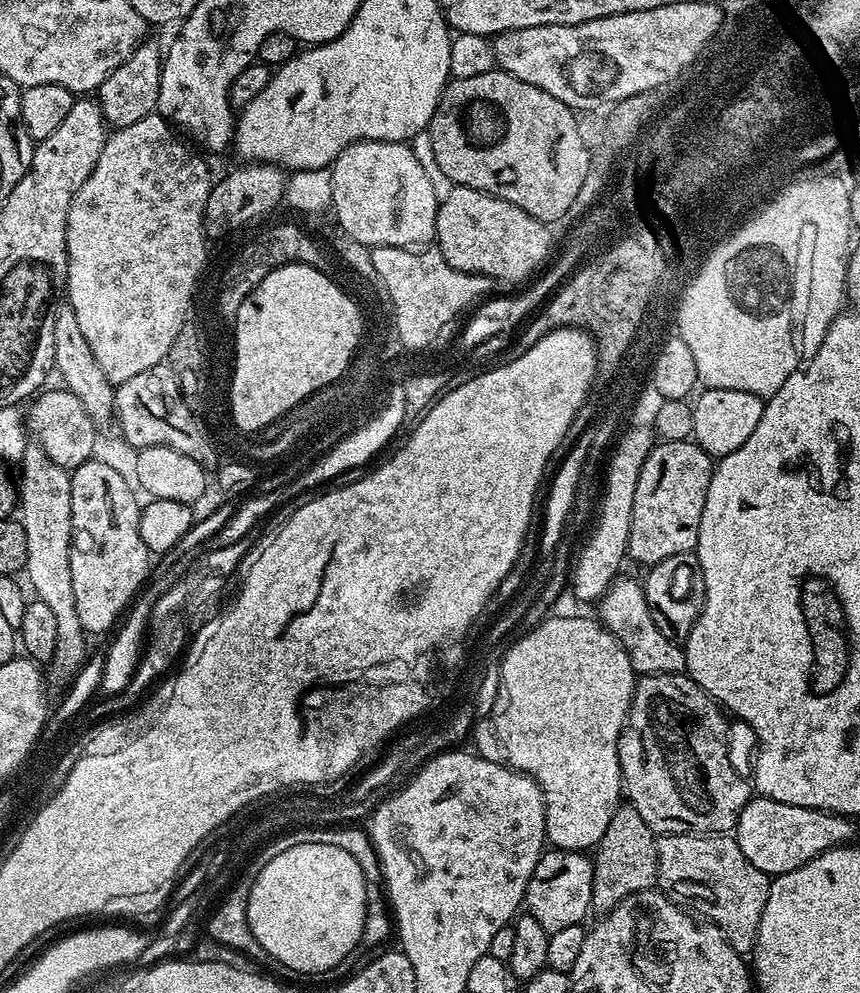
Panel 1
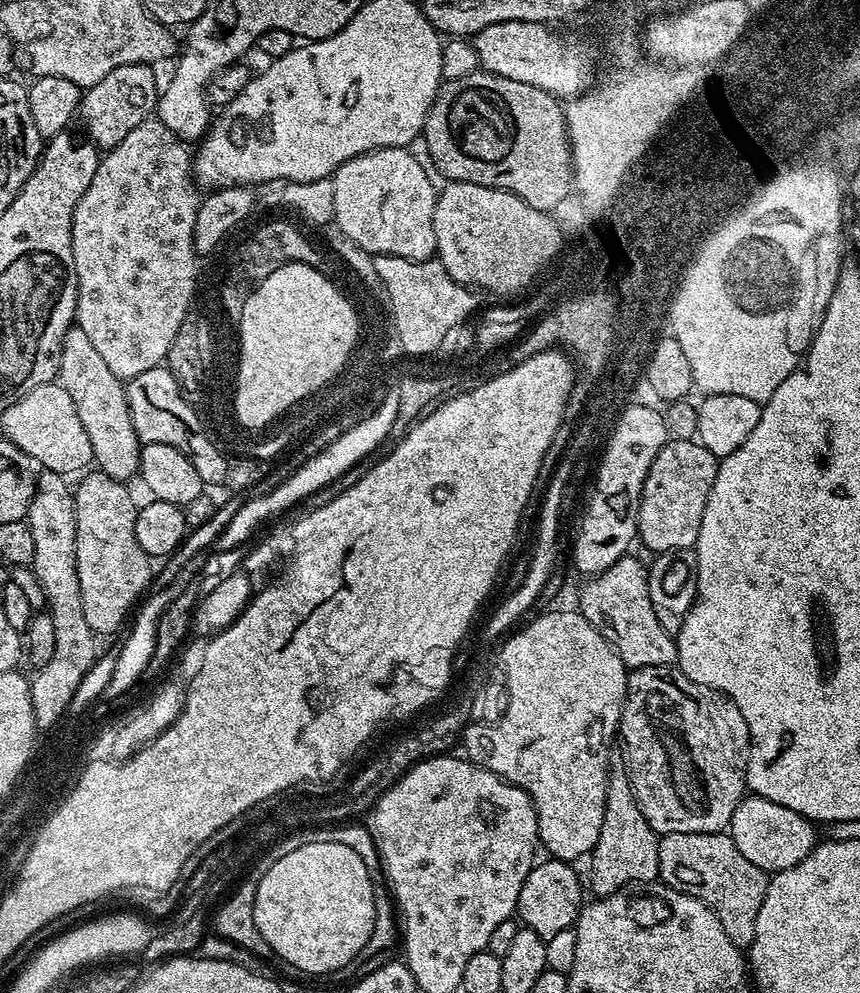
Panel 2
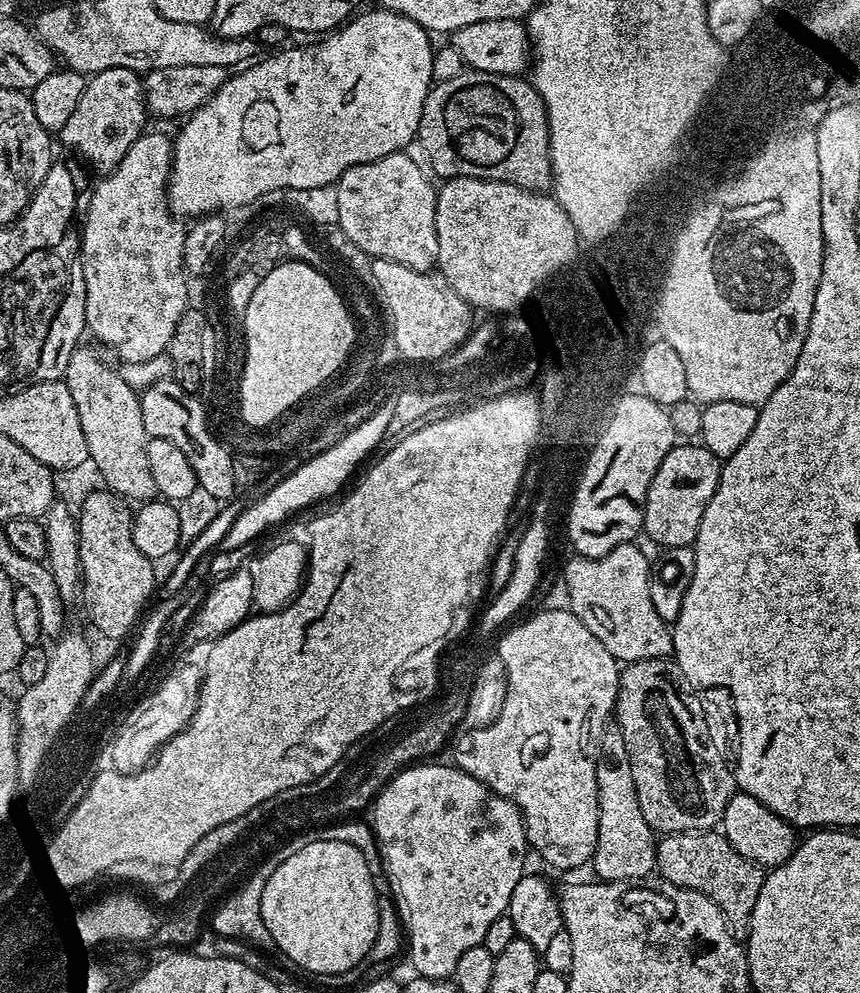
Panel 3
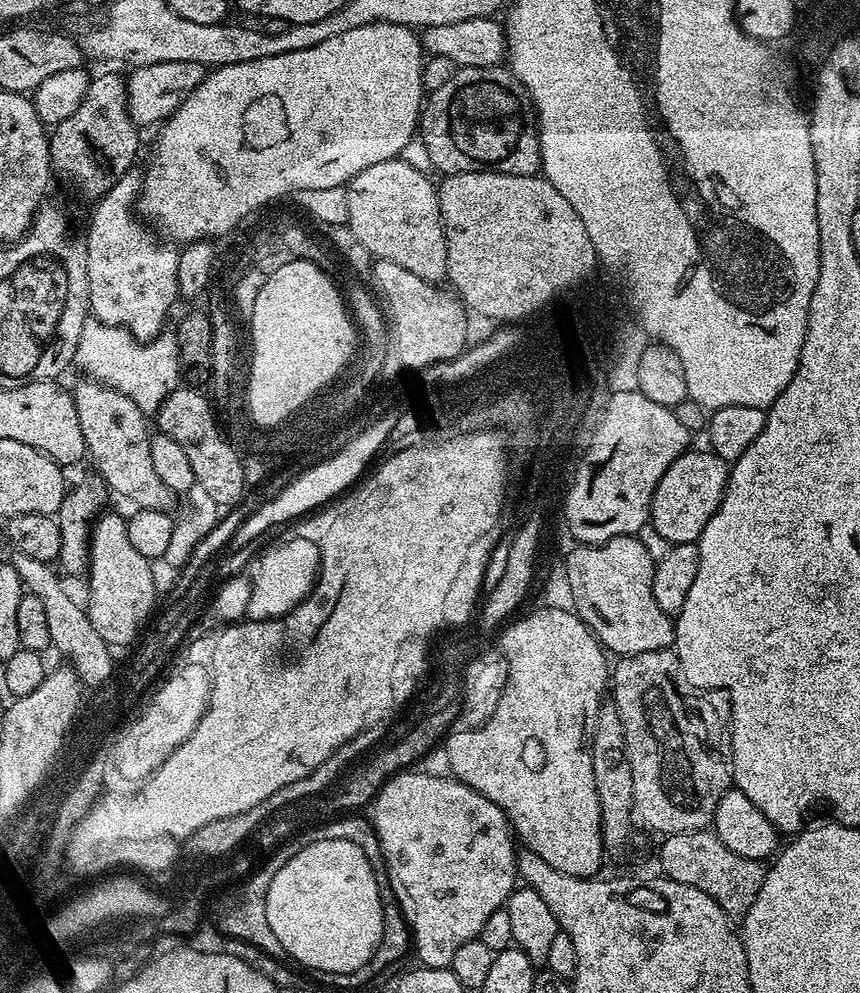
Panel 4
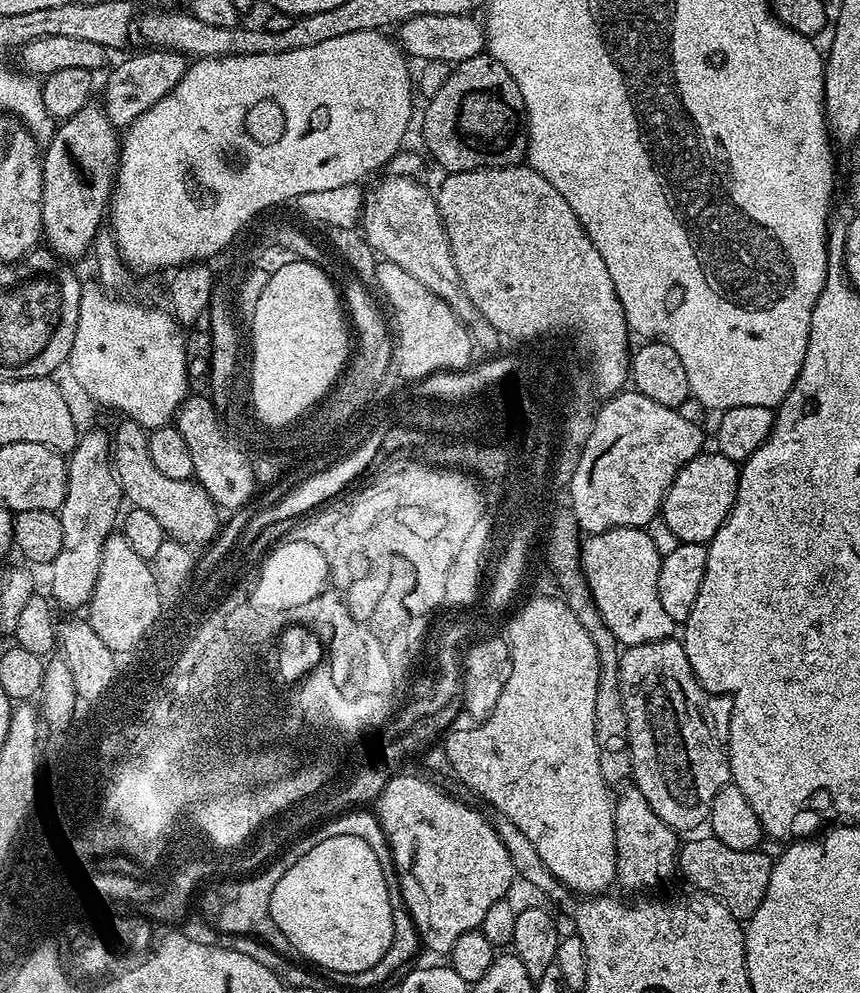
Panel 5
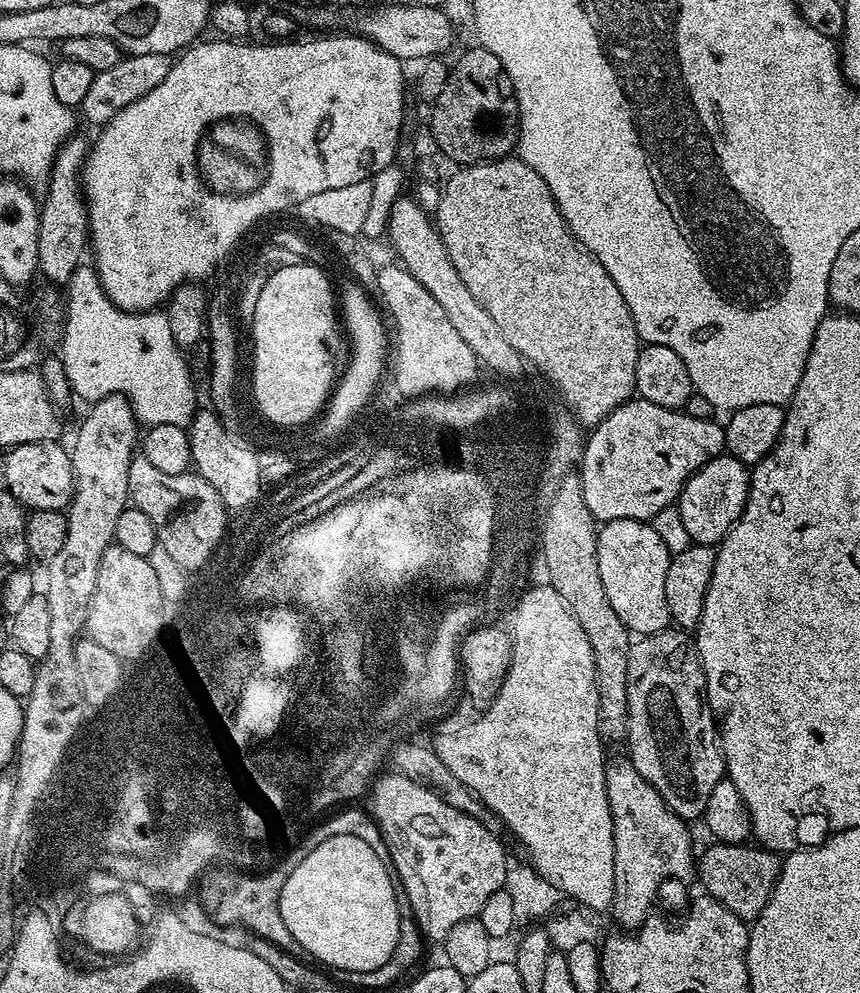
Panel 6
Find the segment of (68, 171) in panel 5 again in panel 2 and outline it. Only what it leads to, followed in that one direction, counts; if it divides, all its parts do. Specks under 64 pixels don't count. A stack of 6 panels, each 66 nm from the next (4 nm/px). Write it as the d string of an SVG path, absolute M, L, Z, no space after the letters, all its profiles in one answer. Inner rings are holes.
M146 64L118 66L118 70L110 70L110 74L102 78L102 82L83 89L78 120L79 123L84 123L83 131L97 149L109 150L118 146L122 138L126 138L126 134L134 130L134 126L155 113L158 84L156 88L156 76L152 72L155 71Z

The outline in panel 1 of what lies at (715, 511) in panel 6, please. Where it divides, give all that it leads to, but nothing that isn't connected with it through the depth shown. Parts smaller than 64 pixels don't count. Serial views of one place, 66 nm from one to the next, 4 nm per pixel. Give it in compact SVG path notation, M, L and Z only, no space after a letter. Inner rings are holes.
M691 439L665 440L653 447L642 466L642 474L638 474L638 490L634 490L634 514L628 535L631 559L651 566L662 562L662 558L695 549L713 467L713 457L706 455Z

